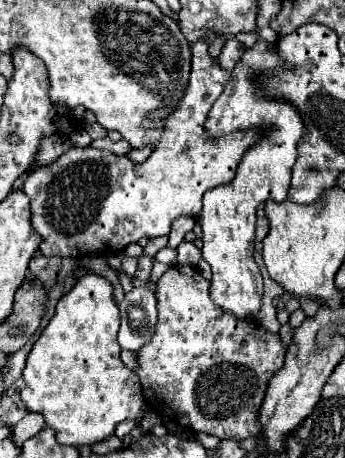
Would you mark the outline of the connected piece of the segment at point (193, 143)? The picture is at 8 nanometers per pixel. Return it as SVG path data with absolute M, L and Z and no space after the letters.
M207 32L207 40L197 40L191 46L193 58L187 92L177 112L167 120L165 136L145 162L137 164L127 156L89 146L85 150L69 148L53 164L31 172L23 192L31 200L33 230L43 238L39 246L43 256L79 258L81 252L109 256L123 252L127 244L145 236L165 236L175 218L199 216L207 190L233 180L237 162L269 128L241 130L219 136L219 140L205 130L211 106L221 96L227 78L231 78L231 70L221 68L219 60L209 54L215 38L219 38L215 32Z

